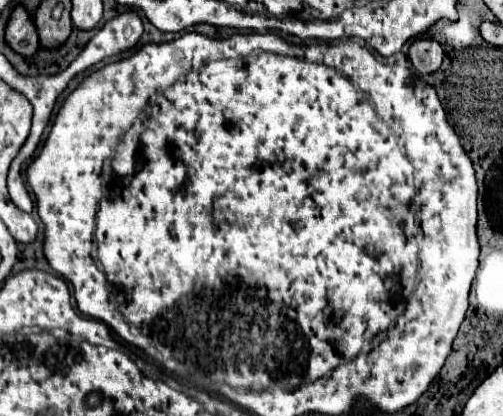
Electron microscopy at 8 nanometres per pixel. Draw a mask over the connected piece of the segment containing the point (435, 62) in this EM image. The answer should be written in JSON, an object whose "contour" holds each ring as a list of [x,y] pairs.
{"contour":[[[418,39],[410,45],[408,57],[412,61],[412,67],[416,73],[420,75],[428,75],[440,69],[442,65],[442,57],[444,51],[440,47],[438,41],[426,41],[426,39]]]}

